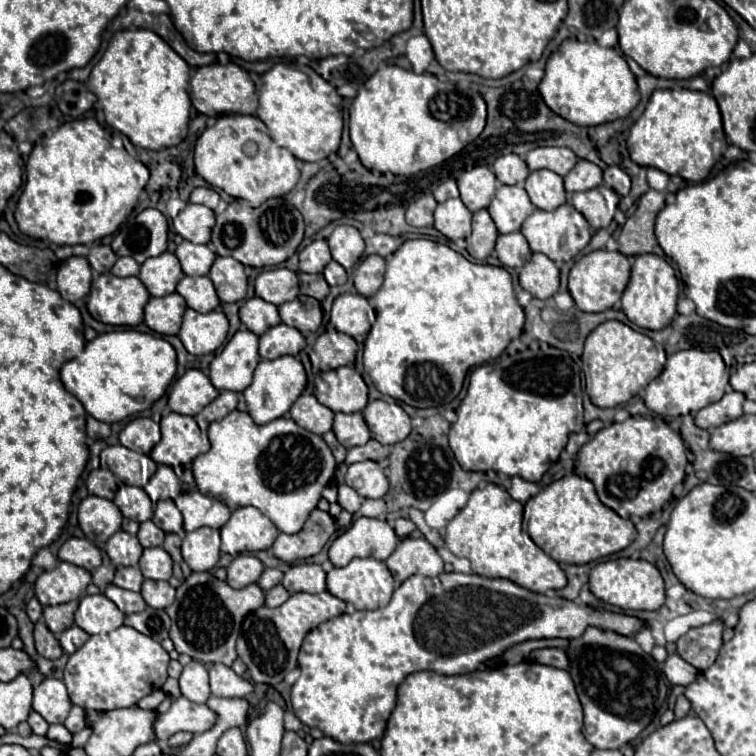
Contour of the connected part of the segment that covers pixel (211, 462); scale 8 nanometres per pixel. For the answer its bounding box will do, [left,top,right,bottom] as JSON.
[193,411,335,533]

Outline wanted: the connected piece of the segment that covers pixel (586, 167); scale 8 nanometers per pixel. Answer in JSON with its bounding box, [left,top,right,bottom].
[563,159,603,193]

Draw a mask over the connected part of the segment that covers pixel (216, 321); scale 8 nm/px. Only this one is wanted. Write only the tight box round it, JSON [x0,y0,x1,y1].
[179,309,229,355]

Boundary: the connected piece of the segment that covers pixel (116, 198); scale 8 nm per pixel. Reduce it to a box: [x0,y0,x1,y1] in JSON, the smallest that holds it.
[15,118,149,245]

